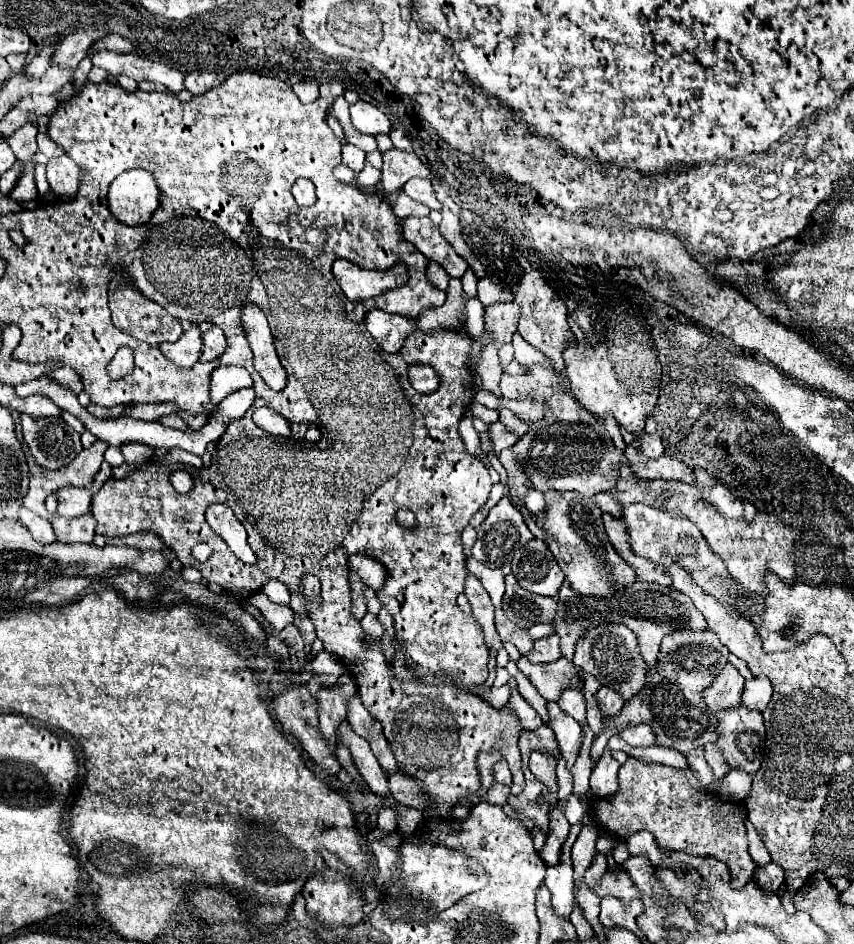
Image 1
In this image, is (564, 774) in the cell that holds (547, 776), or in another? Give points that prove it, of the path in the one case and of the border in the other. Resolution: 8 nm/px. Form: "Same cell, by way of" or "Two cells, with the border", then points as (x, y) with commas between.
Two cells, with the border (556, 761), (556, 776), (559, 784), (559, 803)

